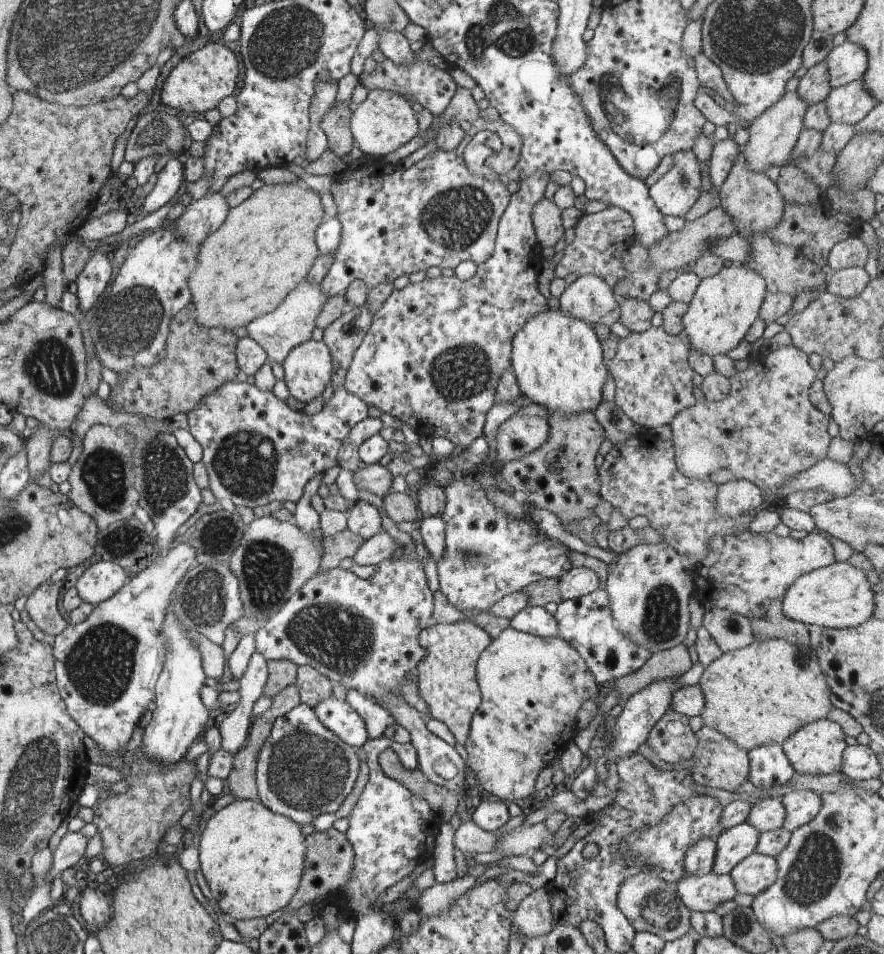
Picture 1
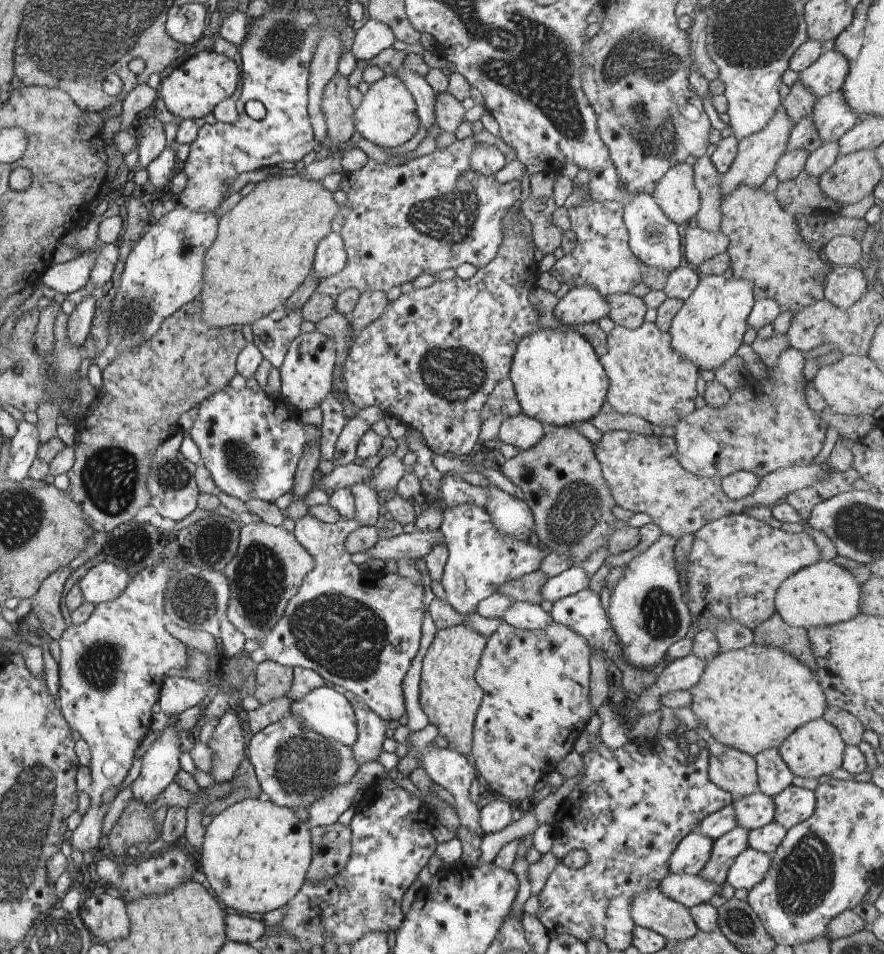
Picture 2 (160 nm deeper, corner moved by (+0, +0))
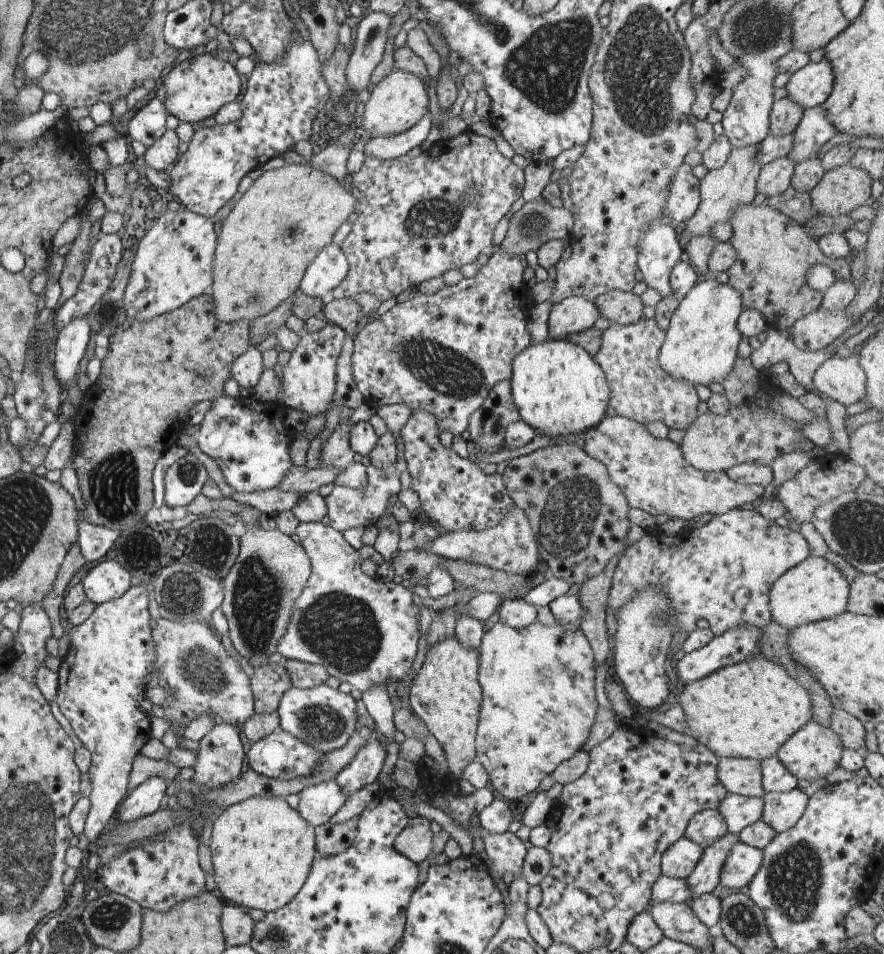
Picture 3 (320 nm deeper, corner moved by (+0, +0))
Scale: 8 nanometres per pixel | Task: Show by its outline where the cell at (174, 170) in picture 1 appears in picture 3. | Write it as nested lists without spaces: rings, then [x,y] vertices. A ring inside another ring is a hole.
[[[166,129],[166,132],[147,148],[144,159],[139,165],[150,166],[164,172],[178,156],[179,141],[174,129]]]

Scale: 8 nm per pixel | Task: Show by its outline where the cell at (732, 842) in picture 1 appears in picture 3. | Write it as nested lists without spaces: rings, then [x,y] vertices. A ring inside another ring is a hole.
[[[726,833],[721,839],[703,850],[696,868],[688,878],[685,878],[693,898],[685,900],[684,903],[691,906],[695,898],[712,893],[721,884],[723,865],[736,842],[738,842],[737,835]]]

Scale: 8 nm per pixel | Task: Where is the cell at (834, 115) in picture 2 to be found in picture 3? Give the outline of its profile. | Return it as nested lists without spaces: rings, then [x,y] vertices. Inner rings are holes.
[[[821,105],[806,109],[800,124],[792,134],[793,145],[788,158],[794,164],[818,158],[822,145],[837,133]]]

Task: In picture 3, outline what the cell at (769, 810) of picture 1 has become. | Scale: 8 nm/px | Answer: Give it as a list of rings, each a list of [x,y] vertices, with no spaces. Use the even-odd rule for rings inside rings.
[[[728,793],[716,810],[723,816],[728,833],[737,835],[749,824],[761,820],[763,797],[745,797]]]

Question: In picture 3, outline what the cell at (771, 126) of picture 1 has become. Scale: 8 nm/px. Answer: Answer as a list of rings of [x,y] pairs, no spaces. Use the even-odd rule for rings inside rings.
[[[757,145],[732,148],[727,161],[720,168],[709,170],[704,178],[699,180],[701,201],[696,214],[686,222],[686,228],[682,233],[683,242],[702,235],[713,237],[712,228],[716,224],[730,221],[739,205],[751,204],[757,194],[757,180],[762,168],[757,163],[756,153]]]

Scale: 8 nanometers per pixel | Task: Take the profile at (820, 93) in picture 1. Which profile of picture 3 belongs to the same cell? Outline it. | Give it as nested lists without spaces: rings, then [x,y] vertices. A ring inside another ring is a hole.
[[[789,96],[774,101],[769,114],[769,134],[775,137],[792,135],[805,110]]]

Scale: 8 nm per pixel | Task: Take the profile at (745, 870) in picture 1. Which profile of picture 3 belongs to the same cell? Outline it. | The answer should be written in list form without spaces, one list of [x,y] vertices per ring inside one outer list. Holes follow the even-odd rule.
[[[738,840],[723,865],[721,874],[722,886],[740,891],[749,886],[763,861],[763,852],[756,847],[744,844]]]

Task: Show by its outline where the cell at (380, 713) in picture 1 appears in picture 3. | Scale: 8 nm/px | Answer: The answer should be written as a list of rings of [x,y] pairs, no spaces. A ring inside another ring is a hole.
[[[372,736],[356,756],[345,766],[335,778],[343,795],[348,799],[366,784],[372,784],[380,777],[386,760],[384,746]]]

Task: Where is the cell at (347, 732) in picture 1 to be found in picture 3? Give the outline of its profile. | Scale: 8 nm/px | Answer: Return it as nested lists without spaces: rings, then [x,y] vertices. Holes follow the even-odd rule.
[[[325,683],[309,689],[290,687],[283,694],[276,711],[279,716],[280,730],[291,734],[321,753],[342,748],[358,726],[354,698],[350,693],[331,688]]]

